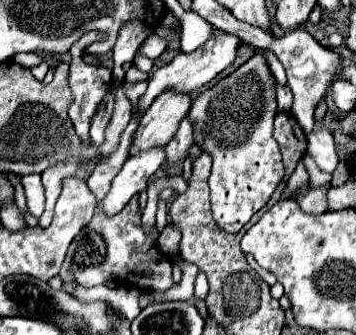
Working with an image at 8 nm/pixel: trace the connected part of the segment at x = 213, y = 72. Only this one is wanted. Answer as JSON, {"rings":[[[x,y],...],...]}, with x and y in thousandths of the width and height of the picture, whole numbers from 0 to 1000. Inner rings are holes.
{"rings":[[[598,87],[598,104],[593,104],[593,116],[576,134],[565,134],[559,146],[548,146],[542,158],[503,158],[480,188],[447,200],[430,218],[430,236],[419,236],[413,278],[390,296],[390,325],[407,331],[424,313],[424,301],[458,266],[492,266],[492,272],[520,272],[520,278],[542,278],[542,272],[565,266],[570,254],[581,254],[587,242],[598,242],[626,206],[638,206],[660,182],[671,134],[677,134],[671,110],[660,110],[649,99],[632,99],[621,87]]]}

